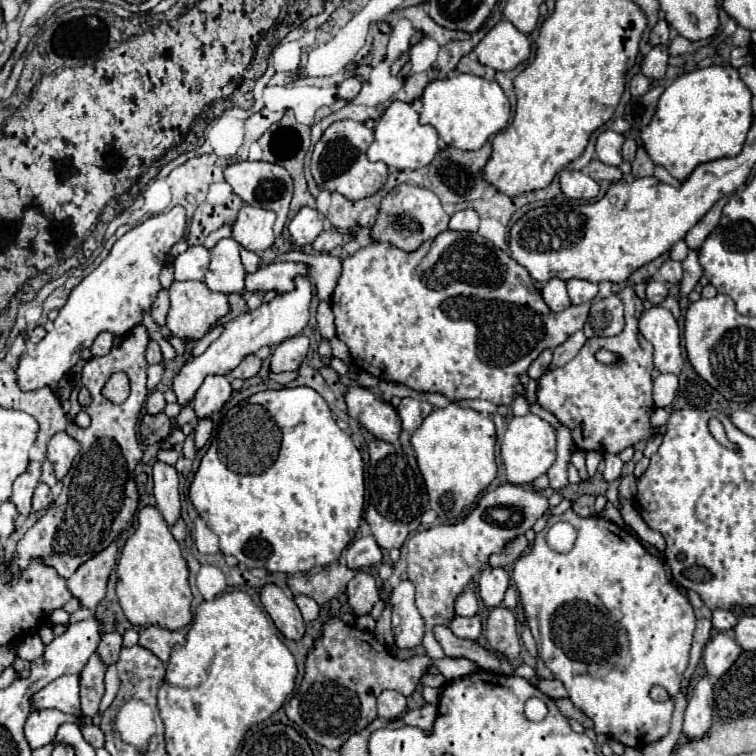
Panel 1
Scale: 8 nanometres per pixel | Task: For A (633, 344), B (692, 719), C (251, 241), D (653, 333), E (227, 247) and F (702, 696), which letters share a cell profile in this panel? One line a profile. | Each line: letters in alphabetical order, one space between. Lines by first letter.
A
B F
C
D
E

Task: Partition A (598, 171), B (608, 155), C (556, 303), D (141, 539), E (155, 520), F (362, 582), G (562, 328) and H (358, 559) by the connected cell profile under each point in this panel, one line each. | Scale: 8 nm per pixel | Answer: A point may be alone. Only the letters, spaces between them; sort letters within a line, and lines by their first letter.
A
B
C
D E
F
G
H

